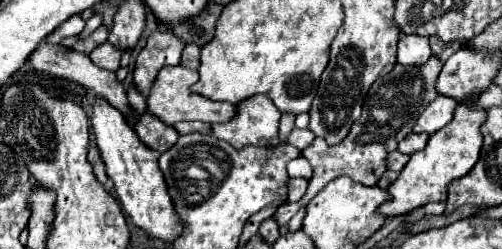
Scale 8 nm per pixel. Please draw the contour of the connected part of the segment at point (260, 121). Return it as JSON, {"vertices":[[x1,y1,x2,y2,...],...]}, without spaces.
{"vertices":[[253,96,237,104,237,120,215,124,213,134,235,148,243,146,277,146,281,112,267,96]]}

